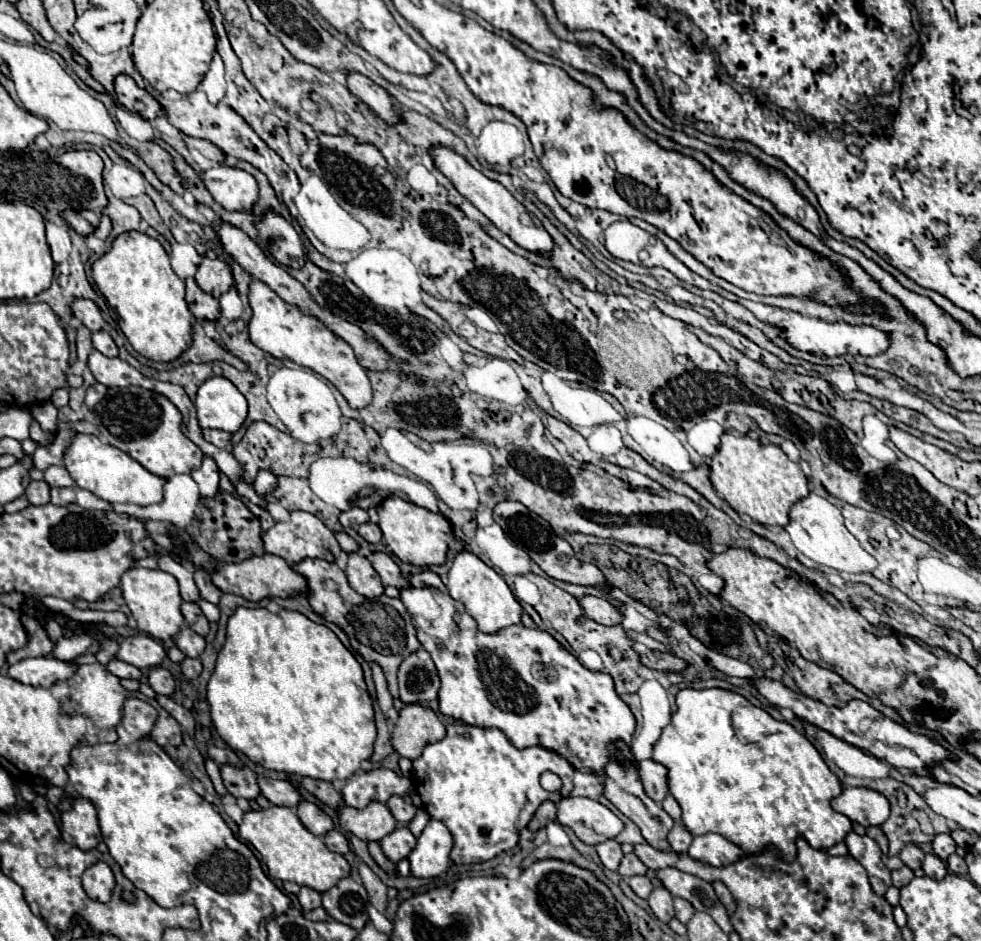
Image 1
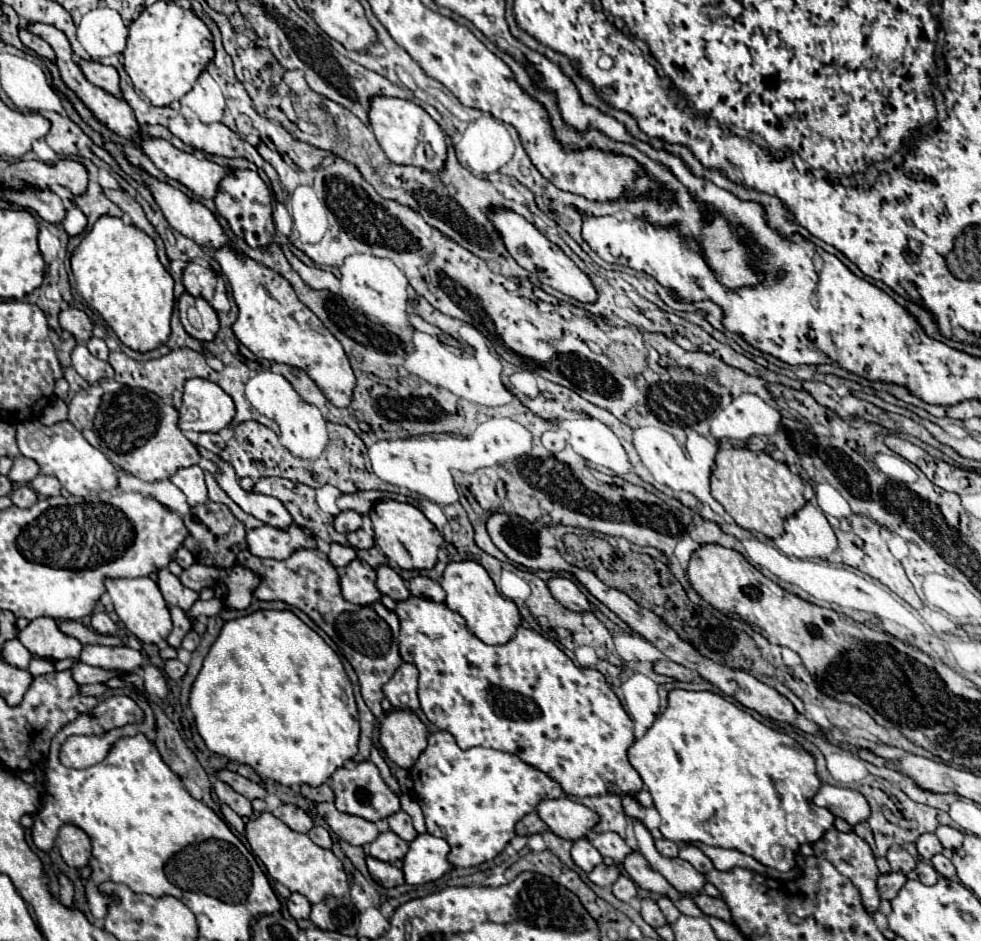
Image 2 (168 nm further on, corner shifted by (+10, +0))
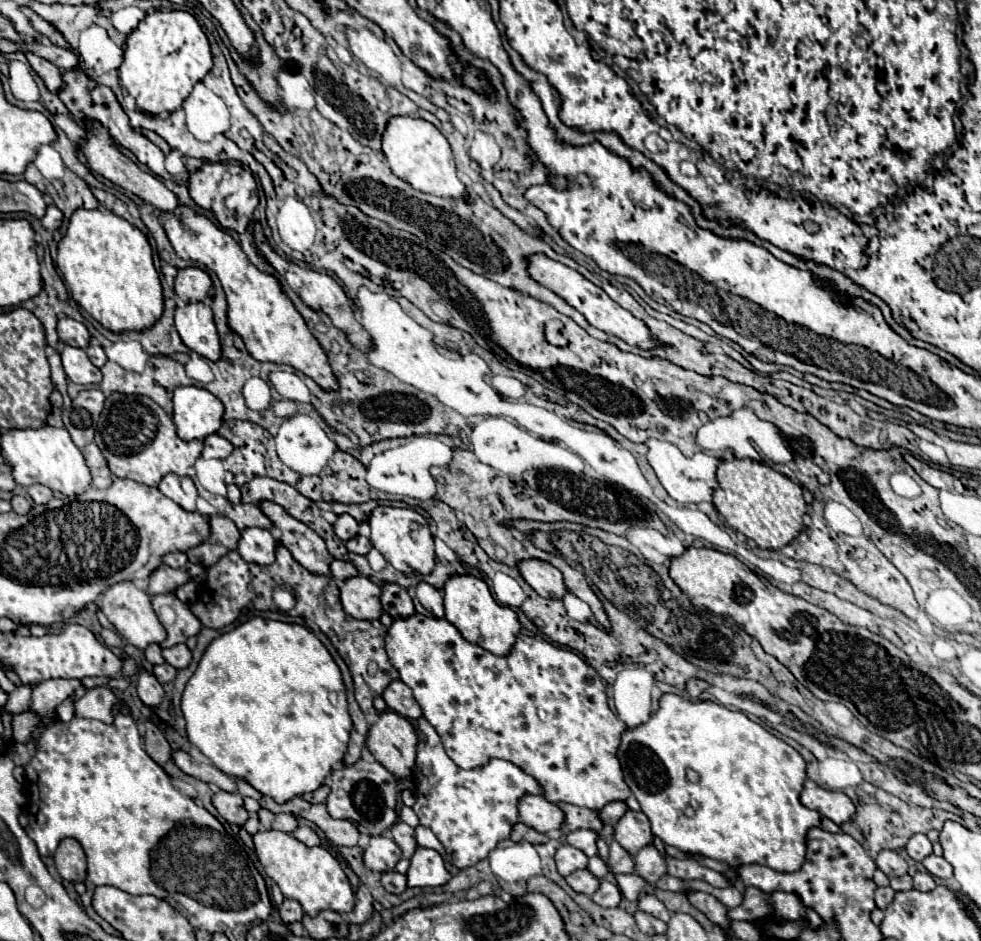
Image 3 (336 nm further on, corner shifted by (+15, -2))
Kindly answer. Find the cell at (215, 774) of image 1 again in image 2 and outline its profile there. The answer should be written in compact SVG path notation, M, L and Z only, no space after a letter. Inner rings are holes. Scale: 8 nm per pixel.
M220 806L222 808L222 814L224 814L224 818L226 818L226 822L232 826L232 828L236 828L240 834L244 834L244 826L246 826L246 822L234 812L234 810L230 810L228 806Z

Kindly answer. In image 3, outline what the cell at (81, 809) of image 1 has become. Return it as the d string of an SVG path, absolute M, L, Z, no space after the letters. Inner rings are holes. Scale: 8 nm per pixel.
M73 838L61 840L61 844L55 850L55 866L63 880L69 882L83 882L87 874L87 860L81 844Z

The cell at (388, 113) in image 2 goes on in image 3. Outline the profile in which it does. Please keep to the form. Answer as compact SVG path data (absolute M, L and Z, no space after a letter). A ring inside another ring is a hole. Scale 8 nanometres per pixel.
M391 116L381 138L381 150L391 172L415 190L435 196L465 196L465 184L455 174L455 162L447 138L431 122L413 116Z

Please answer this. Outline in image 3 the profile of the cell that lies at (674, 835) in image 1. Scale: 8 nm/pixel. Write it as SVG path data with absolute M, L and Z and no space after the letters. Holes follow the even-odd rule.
M653 844L641 848L635 854L635 866L637 866L637 874L651 884L655 884L663 874L667 874L665 854L659 852Z

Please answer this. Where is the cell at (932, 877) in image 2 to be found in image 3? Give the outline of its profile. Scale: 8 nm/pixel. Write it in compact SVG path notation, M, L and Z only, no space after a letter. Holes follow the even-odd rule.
M917 872L913 876L913 882L915 882L915 888L921 890L921 892L927 892L927 890L933 890L935 888L935 880L927 872Z

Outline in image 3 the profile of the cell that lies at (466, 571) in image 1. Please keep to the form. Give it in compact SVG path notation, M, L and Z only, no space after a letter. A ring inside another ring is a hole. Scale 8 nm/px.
M453 574L447 584L445 584L445 596L443 596L443 604L445 604L445 618L457 626L457 630L473 644L483 646L485 650L497 654L497 656L505 656L509 654L511 646L515 644L515 638L519 634L519 620L515 610L511 610L509 606L501 606L493 600L487 584L471 574Z

